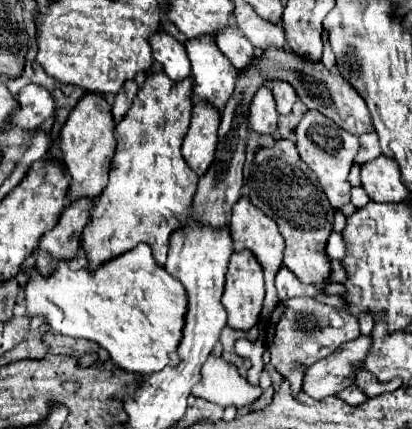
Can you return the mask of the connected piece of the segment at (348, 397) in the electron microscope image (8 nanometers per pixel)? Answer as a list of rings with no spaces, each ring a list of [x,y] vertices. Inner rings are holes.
[[[351,384],[351,386],[347,386],[343,392],[339,392],[337,394],[339,398],[343,398],[347,404],[351,404],[351,406],[359,406],[359,404],[363,404],[363,400],[367,400],[367,394],[361,390],[361,388],[357,388],[355,384]]]

